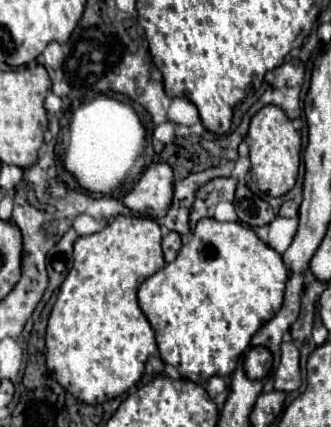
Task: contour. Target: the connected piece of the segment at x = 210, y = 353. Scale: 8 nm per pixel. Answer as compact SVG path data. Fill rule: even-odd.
M201 218L189 244L183 244L177 258L165 264L139 286L139 306L155 330L161 360L175 366L191 382L207 382L211 376L233 374L239 356L249 348L251 338L267 324L283 304L287 268L281 256L257 238L253 228L239 222L217 222Z

